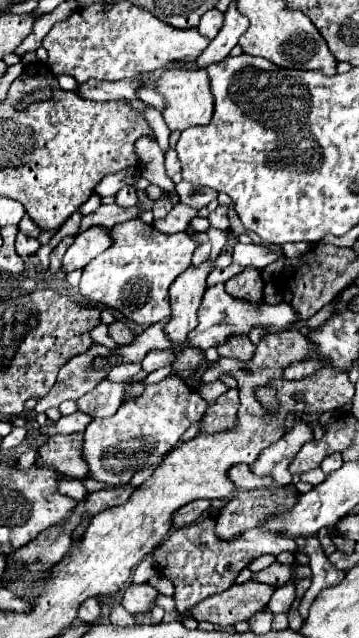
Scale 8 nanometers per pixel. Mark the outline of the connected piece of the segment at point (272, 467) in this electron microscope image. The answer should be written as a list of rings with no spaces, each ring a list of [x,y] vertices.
[[[296,416],[294,428],[286,432],[278,442],[268,446],[264,452],[260,452],[258,460],[250,466],[254,474],[270,476],[276,484],[290,484],[292,474],[288,470],[294,456],[300,452],[300,448],[312,440],[312,428],[302,422],[300,416]]]

